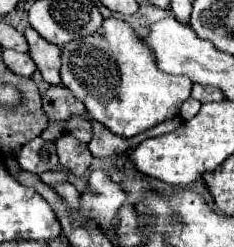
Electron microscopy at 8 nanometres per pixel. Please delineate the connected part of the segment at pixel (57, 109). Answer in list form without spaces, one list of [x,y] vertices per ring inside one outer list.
[[[51,86],[43,96],[43,110],[51,120],[51,126],[41,132],[43,140],[55,140],[63,134],[59,122],[73,114],[85,114],[85,106],[65,86]]]

